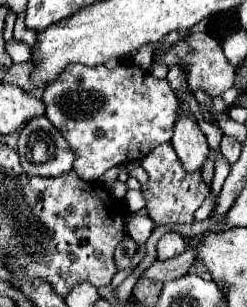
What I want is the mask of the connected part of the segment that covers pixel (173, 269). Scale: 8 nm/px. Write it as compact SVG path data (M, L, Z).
M187 248L179 258L173 258L173 260L167 260L167 262L161 262L161 260L155 260L145 272L143 272L143 278L147 280L153 280L153 282L167 282L167 280L175 280L175 278L181 278L187 274L189 266L195 262L195 254L193 254L193 248Z

